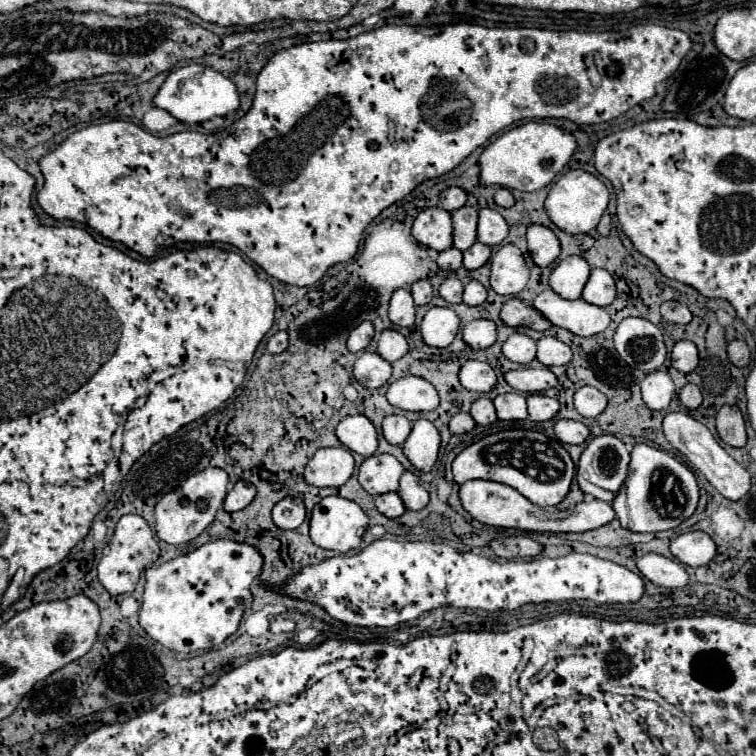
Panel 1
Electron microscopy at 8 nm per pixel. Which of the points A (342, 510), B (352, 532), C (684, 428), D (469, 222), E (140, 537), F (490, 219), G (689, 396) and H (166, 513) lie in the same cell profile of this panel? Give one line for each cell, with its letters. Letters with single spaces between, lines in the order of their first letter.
A B
C
D
E
F
G
H

